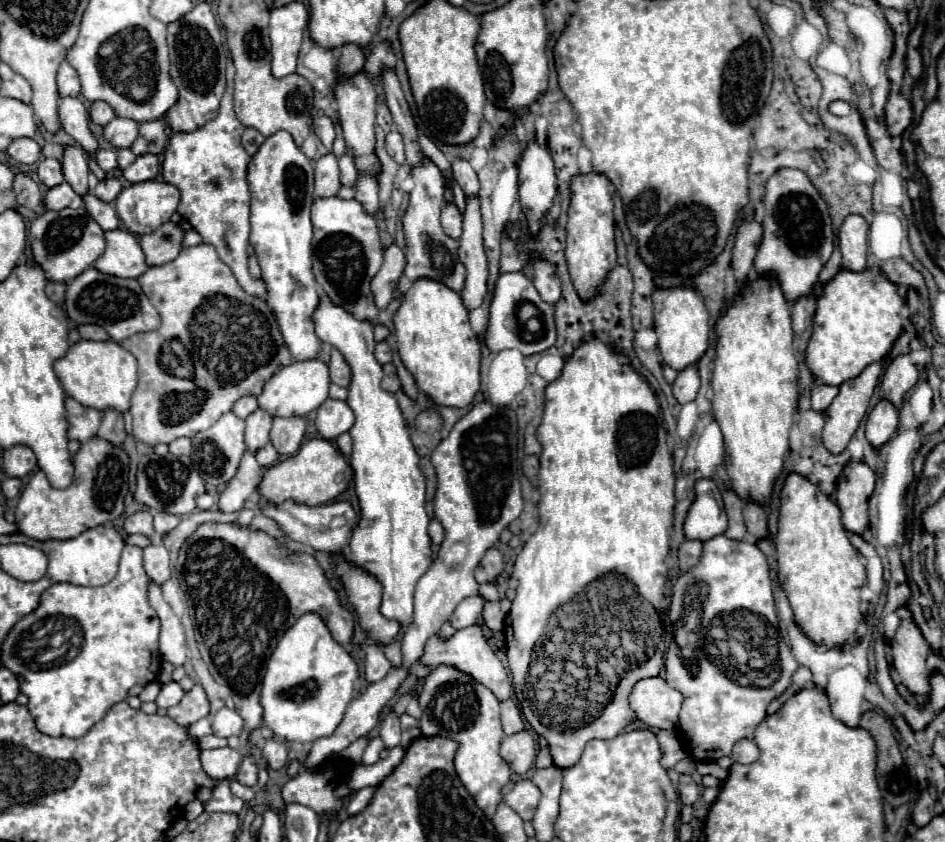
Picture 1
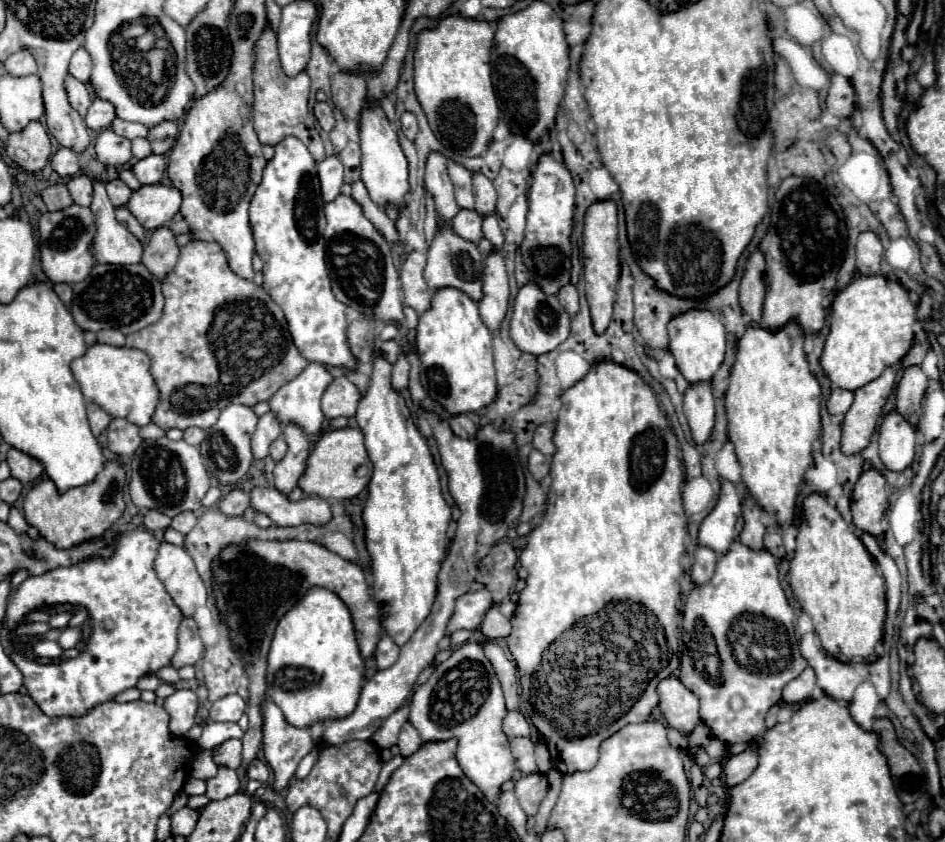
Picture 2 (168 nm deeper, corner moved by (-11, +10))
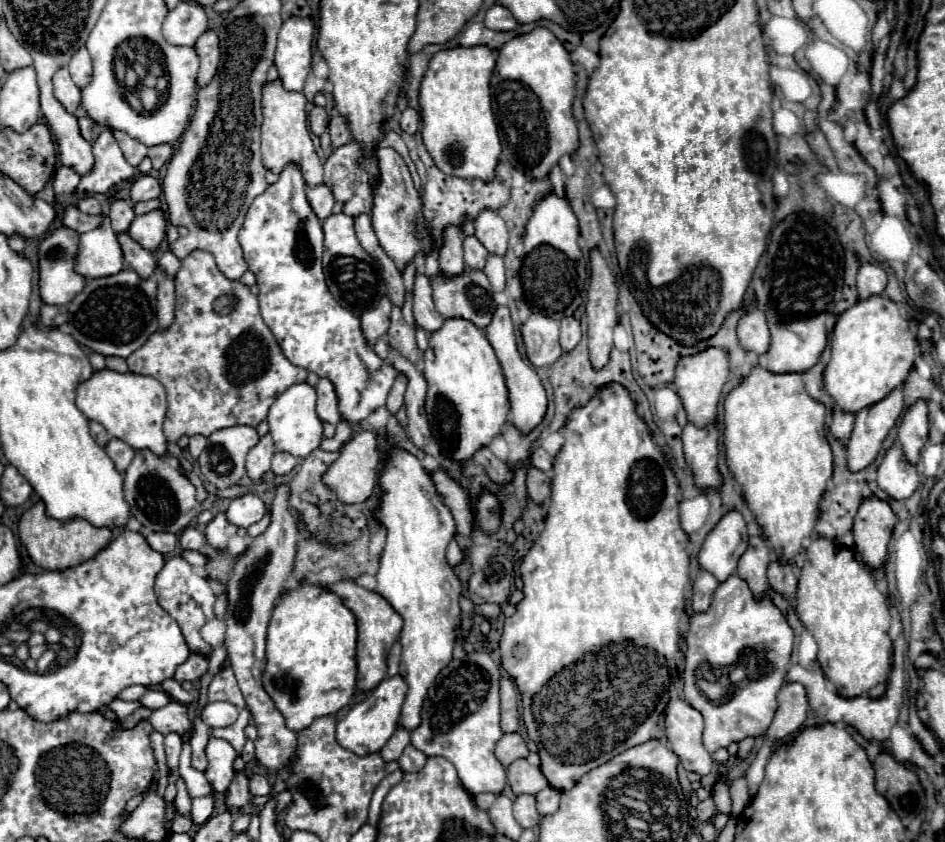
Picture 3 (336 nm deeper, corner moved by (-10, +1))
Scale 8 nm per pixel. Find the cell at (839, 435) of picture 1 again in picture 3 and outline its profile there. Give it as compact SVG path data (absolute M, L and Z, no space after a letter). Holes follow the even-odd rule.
M898 387L896 391L888 393L880 403L864 407L864 411L856 413L856 423L846 443L846 459L850 471L860 471L876 459L884 437L894 427L902 411L904 399L902 389Z

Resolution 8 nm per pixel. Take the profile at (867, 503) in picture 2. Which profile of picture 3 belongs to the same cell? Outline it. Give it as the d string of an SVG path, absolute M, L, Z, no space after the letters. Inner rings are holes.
M868 497L862 501L856 517L854 517L854 527L852 527L852 533L854 533L854 547L856 551L862 555L862 561L870 567L880 567L888 555L888 541L890 541L890 535L892 535L892 529L896 525L896 515L894 511L890 509L888 501L882 501L878 497Z

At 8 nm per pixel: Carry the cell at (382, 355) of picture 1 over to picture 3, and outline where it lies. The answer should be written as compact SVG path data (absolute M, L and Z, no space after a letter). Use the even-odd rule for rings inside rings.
M288 163L278 181L252 201L238 241L244 249L248 269L258 279L262 317L278 339L284 355L294 365L328 377L336 387L342 417L350 423L358 423L374 409L386 405L388 391L398 371L384 363L364 341L354 339L354 335L362 335L360 329L348 331L348 327L360 327L360 323L356 315L332 299L326 287L322 273L324 231L306 199L306 189L308 185L300 167ZM362 349L368 351L362 353Z

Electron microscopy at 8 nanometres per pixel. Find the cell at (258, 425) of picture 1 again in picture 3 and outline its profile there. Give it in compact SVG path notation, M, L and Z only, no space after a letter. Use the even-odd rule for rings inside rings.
M270 433L260 437L258 445L250 449L248 453L248 459L246 459L246 471L248 471L248 477L250 479L262 479L262 475L270 469L270 461L272 461L272 455L274 455L274 443L272 443L272 437Z

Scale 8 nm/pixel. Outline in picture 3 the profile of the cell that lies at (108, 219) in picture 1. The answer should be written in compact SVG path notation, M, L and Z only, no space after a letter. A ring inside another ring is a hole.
M120 233L118 241L124 251L124 261L128 267L132 267L140 277L150 277L156 267L156 259L152 257L150 251L140 247L128 233Z

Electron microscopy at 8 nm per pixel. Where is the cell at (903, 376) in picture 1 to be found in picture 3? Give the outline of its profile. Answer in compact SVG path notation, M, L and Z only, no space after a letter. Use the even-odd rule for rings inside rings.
M918 399L902 415L902 423L898 427L898 443L904 449L904 455L908 457L910 463L918 461L926 437L928 437L928 403L926 399Z

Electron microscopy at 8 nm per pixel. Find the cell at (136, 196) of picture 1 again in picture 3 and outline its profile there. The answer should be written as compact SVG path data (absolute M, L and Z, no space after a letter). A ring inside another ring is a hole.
M160 209L138 215L128 233L132 235L132 239L136 239L136 243L140 243L144 249L152 251L154 247L158 247L158 243L164 239L166 235L166 219L164 213Z

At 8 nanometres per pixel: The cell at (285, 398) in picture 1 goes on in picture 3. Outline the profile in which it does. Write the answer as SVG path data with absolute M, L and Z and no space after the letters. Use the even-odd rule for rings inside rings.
M296 383L290 389L286 389L270 407L270 413L266 417L270 425L270 435L274 439L276 451L286 451L294 457L306 457L316 447L320 447L322 441L322 421L316 415L316 387L308 383Z

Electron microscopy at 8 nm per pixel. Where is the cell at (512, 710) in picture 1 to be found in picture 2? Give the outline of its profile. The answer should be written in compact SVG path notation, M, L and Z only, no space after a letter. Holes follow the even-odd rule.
M507 712L503 720L503 732L509 740L513 740L517 736L531 736L531 726L521 712Z

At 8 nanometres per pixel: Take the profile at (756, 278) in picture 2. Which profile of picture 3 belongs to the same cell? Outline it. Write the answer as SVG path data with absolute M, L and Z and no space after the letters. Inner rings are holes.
M756 301L750 305L750 309L738 321L738 339L744 349L754 351L758 355L768 351L768 345L770 345L768 323Z

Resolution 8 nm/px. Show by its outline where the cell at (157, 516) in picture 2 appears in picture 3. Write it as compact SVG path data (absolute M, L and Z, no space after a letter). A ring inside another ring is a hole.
M160 531L160 533L150 533L150 535L146 535L146 541L148 541L148 545L150 545L154 551L166 555L166 553L172 553L172 551L176 549L178 537L176 537L174 533L162 533L162 531Z

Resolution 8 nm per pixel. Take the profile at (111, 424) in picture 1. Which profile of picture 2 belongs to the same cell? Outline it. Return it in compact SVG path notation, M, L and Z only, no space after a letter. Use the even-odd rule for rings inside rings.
M113 418L109 428L107 428L107 448L121 456L121 458L129 458L137 446L141 444L141 436L139 436L139 428L123 418Z

